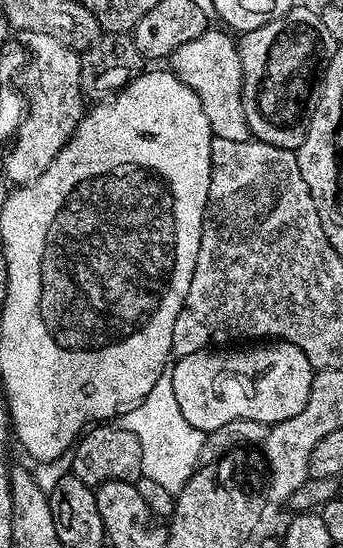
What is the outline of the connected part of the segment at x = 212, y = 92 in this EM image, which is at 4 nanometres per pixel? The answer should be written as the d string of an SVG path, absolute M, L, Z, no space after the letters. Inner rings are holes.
M209 27L198 39L182 43L182 47L172 52L170 69L179 81L186 83L186 87L198 95L198 99L202 99L202 109L210 119L213 137L246 141L249 140L250 132L246 107L242 107L242 63L239 52L234 51L233 34L220 29Z

